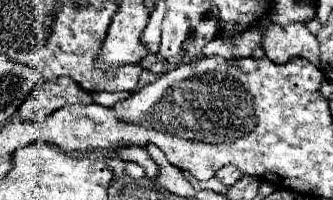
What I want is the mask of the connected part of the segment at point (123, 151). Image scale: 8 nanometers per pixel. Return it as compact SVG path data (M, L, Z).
M118 146L112 150L120 160L130 160L130 162L136 162L140 164L144 170L146 170L146 176L148 178L154 178L156 172L158 172L158 166L154 164L154 160L150 158L150 154L146 152L144 146Z

